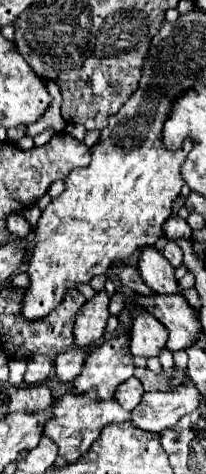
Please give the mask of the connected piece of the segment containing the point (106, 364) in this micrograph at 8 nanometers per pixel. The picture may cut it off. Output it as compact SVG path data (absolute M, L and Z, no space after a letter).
M122 334L118 338L106 340L94 352L88 354L82 374L72 382L72 394L86 394L88 390L96 390L98 400L110 400L124 380L134 374L132 354L124 354L122 346L128 336Z

